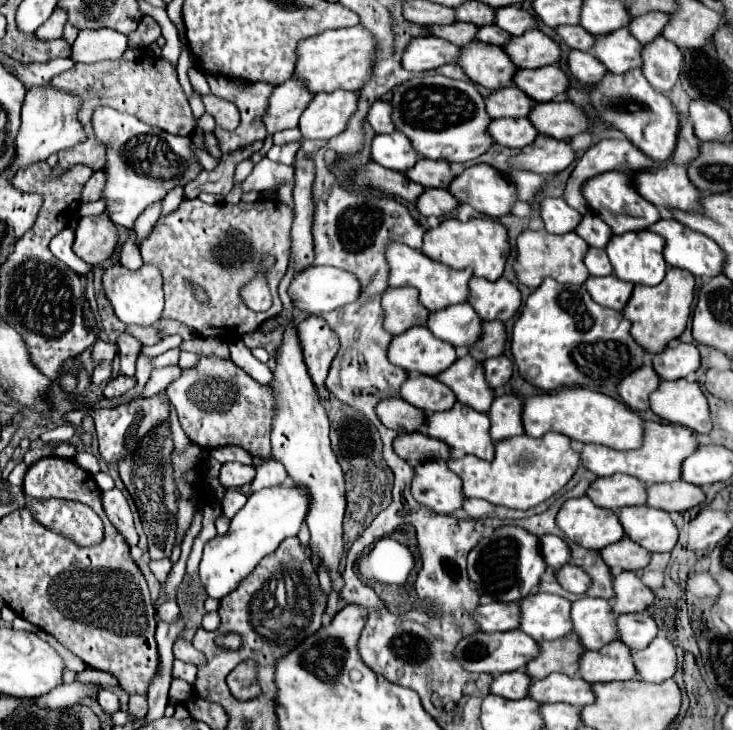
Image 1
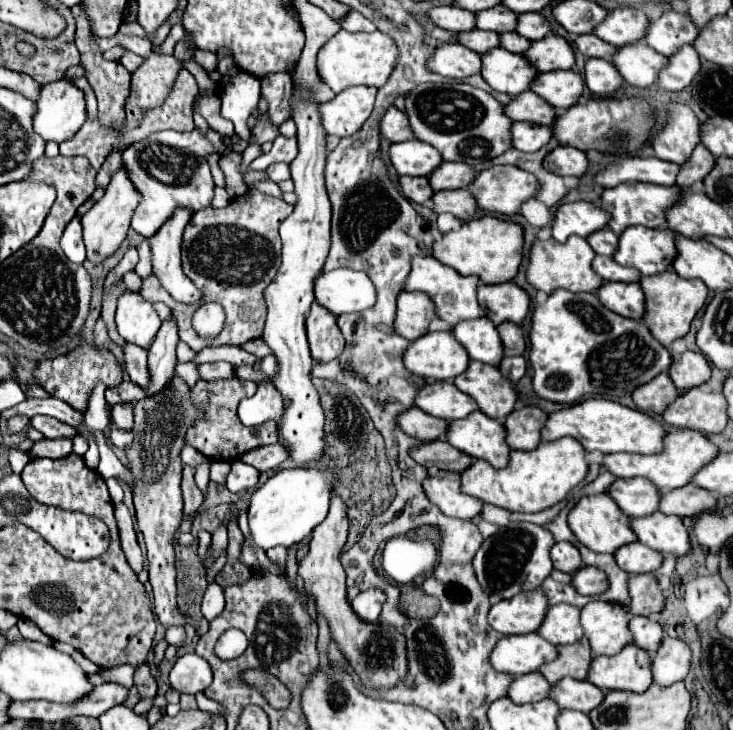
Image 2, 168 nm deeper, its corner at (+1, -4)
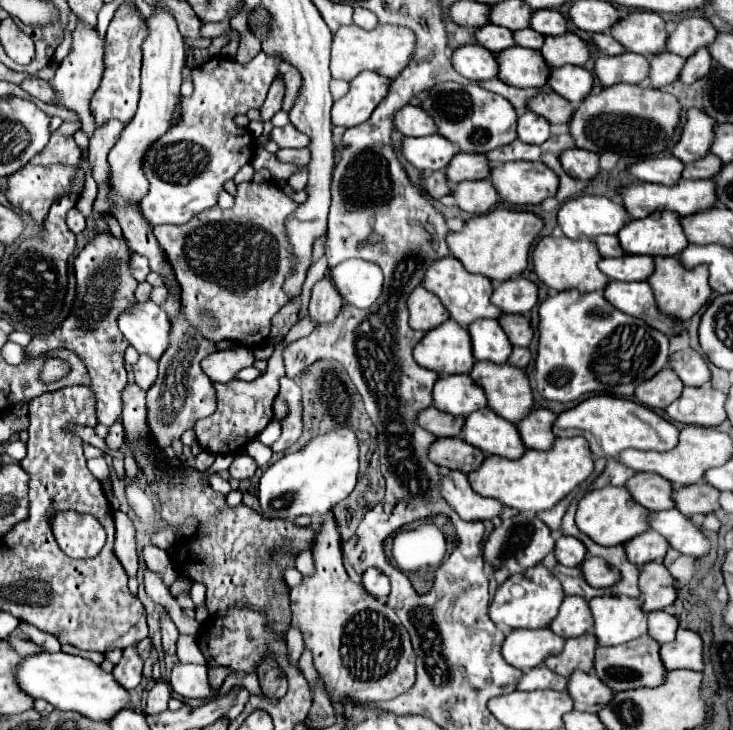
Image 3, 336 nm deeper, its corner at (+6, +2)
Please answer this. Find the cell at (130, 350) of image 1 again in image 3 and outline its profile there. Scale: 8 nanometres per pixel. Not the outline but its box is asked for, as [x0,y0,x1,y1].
[133,354,159,390]

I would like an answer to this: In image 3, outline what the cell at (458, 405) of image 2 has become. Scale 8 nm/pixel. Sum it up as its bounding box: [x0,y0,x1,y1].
[433,374,487,416]

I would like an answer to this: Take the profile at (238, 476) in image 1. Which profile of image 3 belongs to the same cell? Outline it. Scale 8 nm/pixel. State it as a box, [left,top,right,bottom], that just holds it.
[229,454,257,480]

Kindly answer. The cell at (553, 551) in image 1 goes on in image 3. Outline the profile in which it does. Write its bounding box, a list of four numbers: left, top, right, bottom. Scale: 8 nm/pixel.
[555,536,585,566]

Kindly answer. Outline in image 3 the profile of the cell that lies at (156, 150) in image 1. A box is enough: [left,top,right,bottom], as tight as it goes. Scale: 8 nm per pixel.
[139,52,281,226]

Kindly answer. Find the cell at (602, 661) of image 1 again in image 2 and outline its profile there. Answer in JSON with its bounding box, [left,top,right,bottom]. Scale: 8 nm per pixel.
[586,644,652,692]

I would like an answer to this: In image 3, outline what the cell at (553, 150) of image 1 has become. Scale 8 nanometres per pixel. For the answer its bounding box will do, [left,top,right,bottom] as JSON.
[561,148,599,180]

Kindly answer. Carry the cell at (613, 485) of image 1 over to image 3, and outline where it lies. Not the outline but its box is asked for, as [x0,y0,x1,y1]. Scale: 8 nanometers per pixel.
[625,472,675,512]

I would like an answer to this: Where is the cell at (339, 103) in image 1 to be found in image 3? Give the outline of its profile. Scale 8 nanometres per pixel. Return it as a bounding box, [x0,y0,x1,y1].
[331,70,391,126]

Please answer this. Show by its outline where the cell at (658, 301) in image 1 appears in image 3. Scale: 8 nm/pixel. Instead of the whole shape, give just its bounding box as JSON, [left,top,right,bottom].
[647,256,711,320]

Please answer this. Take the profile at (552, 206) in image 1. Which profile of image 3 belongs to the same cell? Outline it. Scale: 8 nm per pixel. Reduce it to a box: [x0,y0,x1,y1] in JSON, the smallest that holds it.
[559,196,629,238]

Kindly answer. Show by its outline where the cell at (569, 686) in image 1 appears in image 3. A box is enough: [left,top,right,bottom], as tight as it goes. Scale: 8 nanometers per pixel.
[567,672,613,714]

